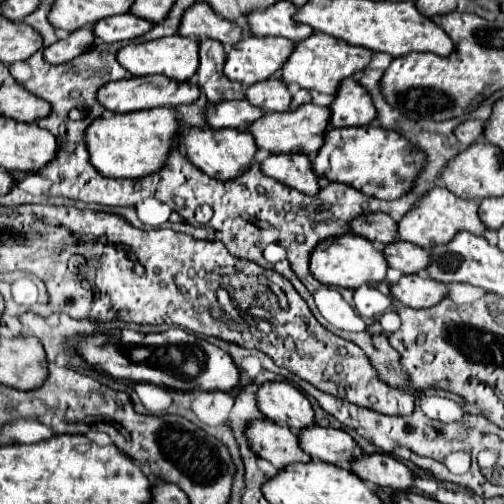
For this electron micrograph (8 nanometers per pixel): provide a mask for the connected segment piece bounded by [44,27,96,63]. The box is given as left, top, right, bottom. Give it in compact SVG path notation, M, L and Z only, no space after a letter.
M82 27L74 33L70 33L66 39L60 39L58 43L44 49L44 59L48 63L66 63L70 59L76 59L82 55L82 51L88 51L96 43L96 35L90 27Z

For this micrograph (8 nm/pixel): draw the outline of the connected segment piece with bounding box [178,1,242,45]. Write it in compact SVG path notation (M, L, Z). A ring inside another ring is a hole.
M204 1L192 5L190 11L184 13L178 33L182 37L216 39L216 41L220 41L224 45L234 45L234 43L238 43L242 39L242 29L236 23L222 19Z

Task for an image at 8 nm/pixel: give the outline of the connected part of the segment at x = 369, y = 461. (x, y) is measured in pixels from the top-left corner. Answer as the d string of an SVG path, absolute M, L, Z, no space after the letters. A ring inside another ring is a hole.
M364 453L354 463L350 463L350 471L356 473L366 485L372 483L396 491L410 489L414 479L414 473L402 461L388 453Z

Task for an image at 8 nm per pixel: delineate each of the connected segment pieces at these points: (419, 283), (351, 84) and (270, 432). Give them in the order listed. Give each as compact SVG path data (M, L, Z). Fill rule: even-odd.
M404 275L392 285L392 295L406 307L426 309L440 303L448 295L448 289L444 283L438 283L426 275Z
M352 77L342 81L330 111L332 127L360 127L370 125L376 119L376 107L370 93Z
M254 419L254 423L246 427L246 437L250 449L278 469L284 469L290 463L310 461L310 455L300 449L298 437L288 427L282 427L268 419Z

